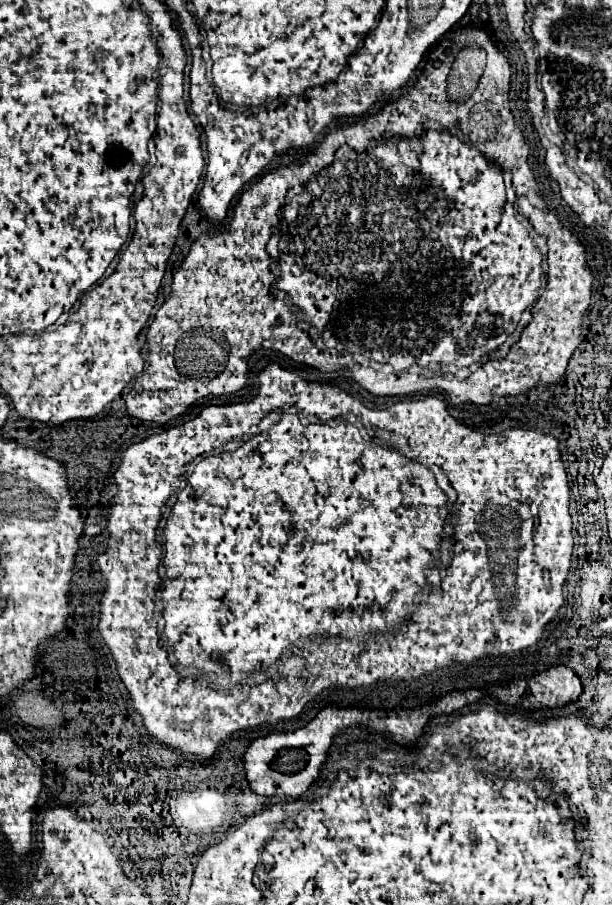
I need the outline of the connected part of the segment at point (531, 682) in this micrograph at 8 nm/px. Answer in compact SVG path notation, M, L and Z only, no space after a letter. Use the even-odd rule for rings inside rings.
M555 666L527 678L529 696L533 708L555 708L567 702L575 702L581 696L581 682L571 668Z

